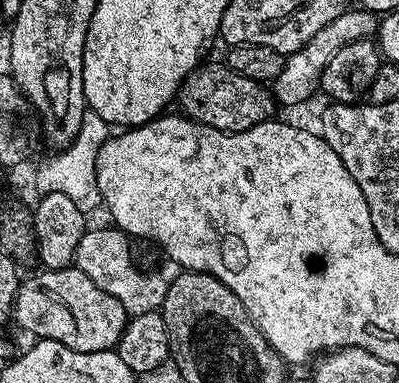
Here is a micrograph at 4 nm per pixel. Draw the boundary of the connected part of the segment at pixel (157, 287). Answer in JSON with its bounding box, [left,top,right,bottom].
[74,226,169,316]

